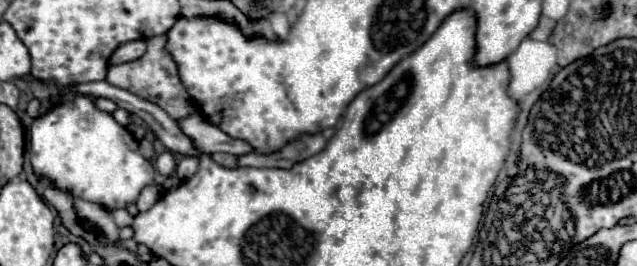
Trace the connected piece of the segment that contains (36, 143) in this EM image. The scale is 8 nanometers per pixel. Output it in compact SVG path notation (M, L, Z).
M76 95L70 97L54 109L46 111L38 119L34 119L30 127L30 159L36 175L44 175L52 179L52 183L84 201L92 201L98 205L112 209L124 209L130 203L136 203L140 191L146 185L152 185L154 181L154 167L150 161L146 161L138 149L138 141L118 125L110 113L98 111L92 103L92 97L86 95Z

